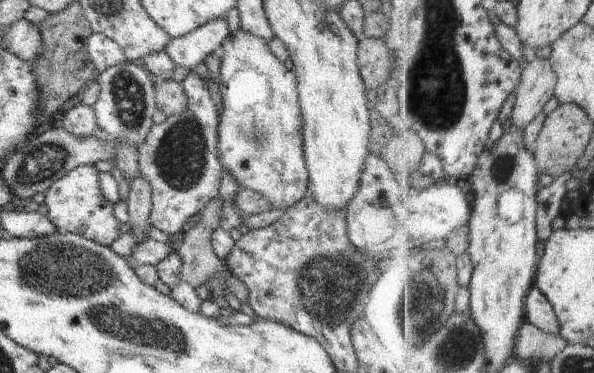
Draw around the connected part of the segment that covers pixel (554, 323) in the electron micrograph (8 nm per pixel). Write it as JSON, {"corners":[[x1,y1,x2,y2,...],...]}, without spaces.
{"corners":[[536,285,529,293,526,315,529,322,546,333,561,333,561,319,549,297]]}

